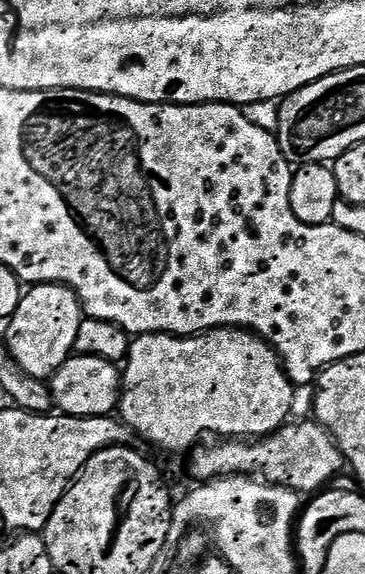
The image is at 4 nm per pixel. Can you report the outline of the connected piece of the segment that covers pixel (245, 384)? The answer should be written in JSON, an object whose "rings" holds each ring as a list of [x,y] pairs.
{"rings":[[[214,328],[210,332],[201,332],[199,336],[150,332],[137,335],[131,341],[127,361],[122,368],[118,416],[139,439],[141,436],[149,440],[164,452],[187,453],[201,443],[203,432],[217,432],[220,438],[271,436],[289,423],[292,391],[294,385],[284,373],[280,355],[254,332],[242,328]]]}

